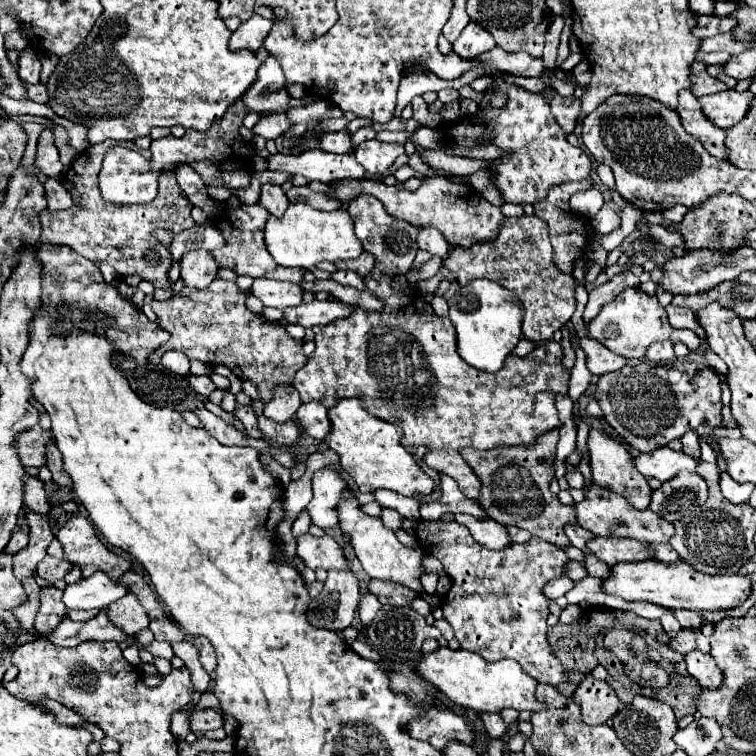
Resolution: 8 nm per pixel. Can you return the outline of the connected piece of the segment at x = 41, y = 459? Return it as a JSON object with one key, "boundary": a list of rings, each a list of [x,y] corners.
{"boundary":[[[36,425],[34,429],[22,433],[20,439],[16,441],[22,465],[24,467],[42,467],[42,465],[46,465],[46,445],[52,439],[54,439],[52,431],[46,431],[40,425]]]}

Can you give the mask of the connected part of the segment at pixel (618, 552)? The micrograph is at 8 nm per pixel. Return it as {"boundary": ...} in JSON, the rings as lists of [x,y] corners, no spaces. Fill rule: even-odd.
{"boundary":[[[594,537],[588,549],[606,565],[618,565],[626,561],[652,559],[652,545],[636,539],[616,539],[616,537]]]}

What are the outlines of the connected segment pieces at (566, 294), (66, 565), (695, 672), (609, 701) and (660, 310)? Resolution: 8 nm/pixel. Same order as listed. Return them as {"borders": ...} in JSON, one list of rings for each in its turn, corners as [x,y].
{"borders":[[[[522,215],[506,219],[498,237],[488,243],[472,245],[470,249],[454,247],[450,257],[444,259],[460,285],[468,285],[474,279],[492,279],[502,287],[510,289],[524,305],[524,323],[522,333],[534,343],[552,339],[554,331],[562,329],[574,315],[574,277],[564,275],[552,263],[552,245],[548,239],[548,225],[536,215]]],[[[46,555],[40,565],[38,565],[38,575],[50,583],[58,581],[58,579],[64,579],[64,575],[72,569],[72,563],[70,561],[64,561],[64,559],[54,559],[50,555]]],[[[690,651],[686,657],[686,667],[688,673],[704,687],[704,689],[718,689],[722,685],[722,673],[712,659],[712,655],[702,653],[702,651]]],[[[586,675],[572,697],[582,707],[582,719],[594,727],[608,723],[622,705],[612,687],[608,683],[594,681],[592,675]]],[[[638,287],[634,289],[624,289],[614,301],[606,303],[600,313],[590,321],[588,325],[588,333],[592,339],[600,341],[602,345],[606,345],[610,351],[632,359],[632,357],[644,357],[646,349],[654,343],[654,341],[680,341],[684,343],[690,351],[696,351],[700,347],[700,339],[694,331],[690,329],[672,329],[672,325],[668,323],[666,311],[664,307],[658,303],[656,295],[648,295],[644,291],[640,291]]]]}

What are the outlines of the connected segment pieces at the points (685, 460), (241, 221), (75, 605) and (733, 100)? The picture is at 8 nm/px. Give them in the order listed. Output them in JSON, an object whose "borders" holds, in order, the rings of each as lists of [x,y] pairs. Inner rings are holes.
{"borders":[[[[670,447],[654,449],[652,453],[638,453],[634,457],[634,465],[644,477],[654,477],[658,481],[668,481],[682,469],[694,471],[698,467],[698,463],[690,455],[672,451]]],[[[242,205],[236,211],[228,211],[228,221],[222,219],[218,223],[218,229],[222,231],[226,239],[226,247],[214,251],[214,259],[220,267],[228,267],[236,271],[238,275],[250,275],[250,277],[268,277],[268,279],[278,279],[278,281],[290,281],[290,283],[300,283],[304,277],[304,269],[284,269],[272,261],[272,255],[268,253],[264,245],[264,225],[268,221],[268,211],[264,207],[256,205]]],[[[94,573],[64,591],[64,605],[68,609],[104,609],[128,593],[128,587],[110,579],[106,573]]],[[[734,89],[720,91],[716,95],[700,97],[700,103],[702,103],[706,117],[722,129],[728,129],[728,127],[736,125],[738,121],[742,121],[750,109],[750,101],[752,101],[750,91],[738,93]]]]}

